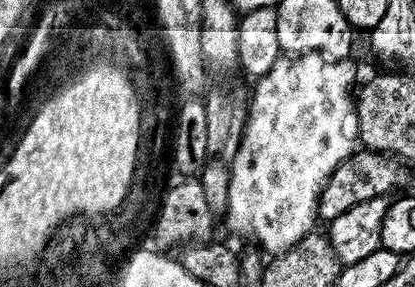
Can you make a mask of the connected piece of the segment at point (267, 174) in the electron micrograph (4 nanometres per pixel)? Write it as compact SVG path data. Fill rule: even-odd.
M319 53L295 55L293 57L279 57L272 65L269 73L261 76L254 87L254 96L248 99L248 114L246 115L246 128L242 133L242 143L238 146L232 165L230 166L230 180L228 181L228 201L224 218L226 218L226 227L230 231L235 231L238 235L243 235L246 239L255 239L259 243L257 246L263 252L270 251L271 256L283 255L292 245L296 245L305 235L311 234L315 230L314 223L319 222L318 202L320 193L332 177L332 173L346 160L353 155L359 146L358 138L358 109L356 106L355 91L356 82L354 83L354 67L352 62L345 59L328 59L325 55Z

